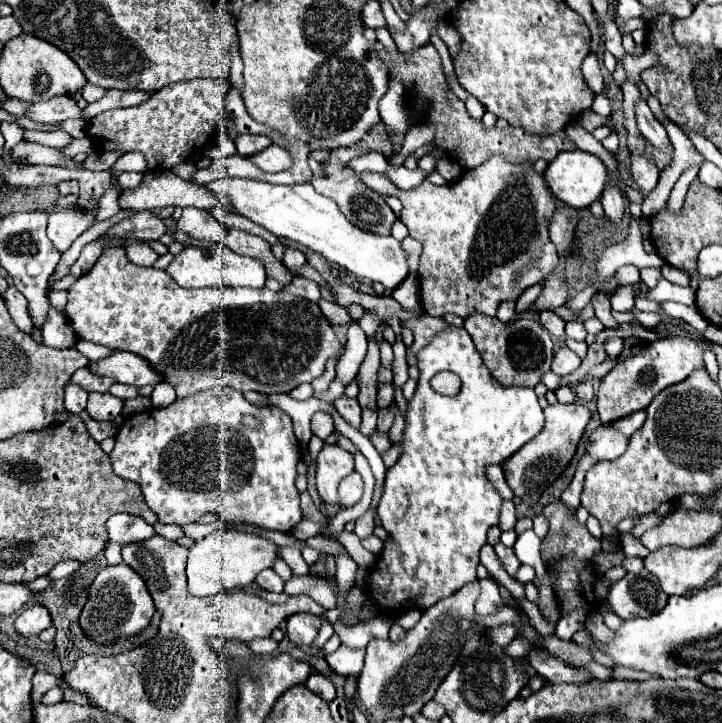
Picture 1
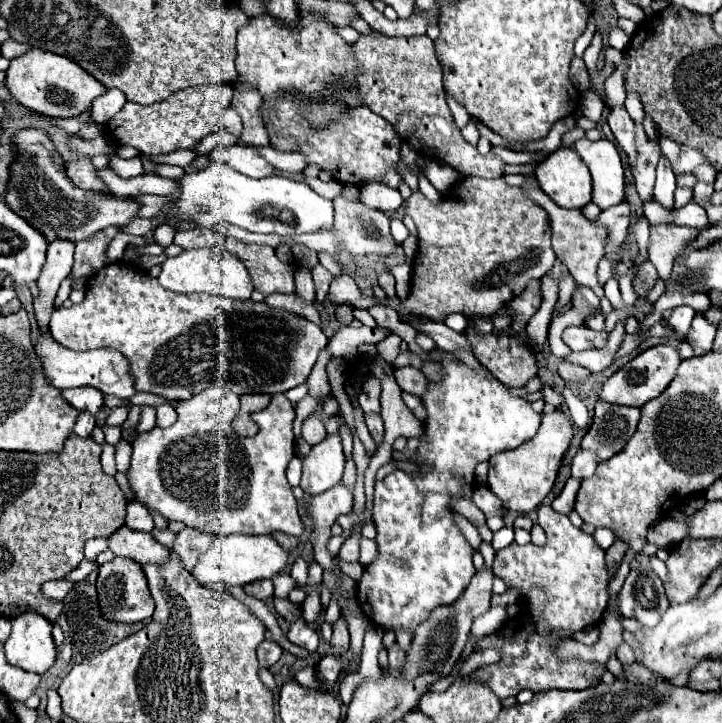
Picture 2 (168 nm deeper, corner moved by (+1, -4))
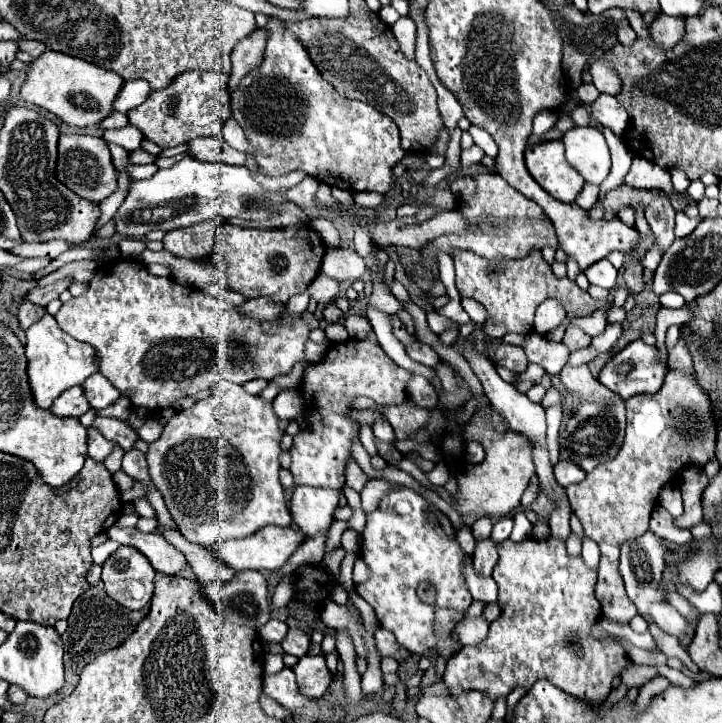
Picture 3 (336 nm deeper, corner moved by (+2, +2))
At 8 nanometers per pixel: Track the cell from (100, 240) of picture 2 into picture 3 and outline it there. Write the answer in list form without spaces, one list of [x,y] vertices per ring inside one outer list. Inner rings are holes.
[[[71,278],[57,280],[57,282],[47,284],[47,286],[35,286],[35,288],[31,288],[29,292],[25,292],[19,300],[15,300],[15,302],[11,304],[9,314],[17,314],[19,308],[21,308],[21,304],[23,304],[25,300],[31,302],[31,304],[35,304],[35,306],[47,306],[51,300],[59,298],[59,294],[61,294],[63,290],[67,290],[69,284],[71,284]]]

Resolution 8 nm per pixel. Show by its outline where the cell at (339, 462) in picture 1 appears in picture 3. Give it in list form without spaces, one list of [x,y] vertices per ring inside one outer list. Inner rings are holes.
[[[373,332],[363,340],[349,338],[347,342],[333,344],[325,358],[317,364],[307,364],[299,392],[303,394],[303,412],[307,414],[309,430],[299,430],[293,436],[291,468],[295,484],[319,488],[343,488],[345,468],[353,458],[351,446],[359,438],[359,424],[351,420],[351,402],[357,396],[369,396],[377,406],[403,404],[407,400],[407,382],[411,374],[399,368],[379,346]]]

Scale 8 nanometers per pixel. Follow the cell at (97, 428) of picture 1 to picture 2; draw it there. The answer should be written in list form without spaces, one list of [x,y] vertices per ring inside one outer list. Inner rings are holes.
[[[104,442],[104,444],[102,444],[102,453],[100,459],[104,471],[108,475],[115,476],[117,472],[115,463],[115,448],[107,442]]]

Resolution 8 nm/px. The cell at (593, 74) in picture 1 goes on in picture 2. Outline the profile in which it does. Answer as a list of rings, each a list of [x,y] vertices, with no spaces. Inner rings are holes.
[[[590,16],[587,22],[586,31],[575,42],[574,53],[576,56],[581,58],[583,57],[585,50],[588,48],[593,39],[595,31],[596,21],[592,16]]]

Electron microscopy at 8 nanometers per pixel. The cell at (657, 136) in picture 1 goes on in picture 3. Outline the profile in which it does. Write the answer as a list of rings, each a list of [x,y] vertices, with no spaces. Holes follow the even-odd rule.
[[[653,202],[653,206],[649,206],[649,210],[645,210],[645,218],[653,230],[659,252],[665,254],[665,250],[675,242],[675,234],[673,234],[675,212],[669,210],[669,206],[665,206],[665,202]]]

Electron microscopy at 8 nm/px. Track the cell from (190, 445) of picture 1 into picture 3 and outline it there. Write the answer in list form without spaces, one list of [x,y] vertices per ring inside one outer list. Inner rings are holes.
[[[221,380],[215,394],[207,400],[199,400],[193,408],[177,412],[165,426],[161,438],[149,444],[147,462],[153,484],[163,494],[167,510],[177,524],[177,530],[193,544],[213,546],[231,538],[245,538],[255,534],[263,526],[291,526],[291,514],[285,502],[283,486],[279,482],[279,440],[283,432],[277,428],[279,418],[275,416],[271,402],[263,402],[259,396],[247,394],[239,384]],[[227,428],[231,436],[219,432]],[[223,442],[223,444],[221,444]]]

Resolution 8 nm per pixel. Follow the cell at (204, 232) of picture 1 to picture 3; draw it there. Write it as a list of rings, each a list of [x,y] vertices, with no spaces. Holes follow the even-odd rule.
[[[205,220],[181,230],[171,230],[163,238],[163,246],[179,258],[207,258],[213,250],[217,226],[219,220]]]

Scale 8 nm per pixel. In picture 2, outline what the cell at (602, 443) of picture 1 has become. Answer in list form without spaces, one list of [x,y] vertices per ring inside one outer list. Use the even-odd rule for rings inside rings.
[[[578,450],[572,460],[572,476],[574,478],[590,478],[596,472],[598,466],[598,454],[592,450]]]

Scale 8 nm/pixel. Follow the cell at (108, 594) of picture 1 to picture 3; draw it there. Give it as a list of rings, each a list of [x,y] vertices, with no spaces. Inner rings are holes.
[[[119,546],[103,564],[107,594],[129,610],[141,610],[153,596],[155,570],[149,560],[129,546]]]

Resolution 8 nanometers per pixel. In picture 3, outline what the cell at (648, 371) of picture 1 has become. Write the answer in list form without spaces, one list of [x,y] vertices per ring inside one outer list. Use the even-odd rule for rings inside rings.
[[[641,340],[631,342],[629,346],[625,346],[621,352],[617,352],[599,372],[597,380],[607,386],[609,390],[613,390],[615,394],[619,394],[623,400],[635,396],[635,394],[653,394],[663,386],[663,378],[665,378],[665,366],[659,360],[657,348],[655,346],[647,346]]]

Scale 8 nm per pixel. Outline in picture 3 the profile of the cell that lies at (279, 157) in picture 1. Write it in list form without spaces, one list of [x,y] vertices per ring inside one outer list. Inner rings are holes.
[[[195,138],[187,142],[187,154],[201,162],[223,162],[223,164],[243,164],[245,154],[231,148],[225,138]]]

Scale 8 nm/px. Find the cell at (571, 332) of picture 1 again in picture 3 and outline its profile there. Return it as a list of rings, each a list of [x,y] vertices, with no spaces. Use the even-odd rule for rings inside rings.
[[[567,326],[565,336],[563,336],[563,344],[565,344],[571,352],[581,350],[581,348],[587,348],[589,342],[591,342],[591,338],[589,338],[583,330],[579,330],[577,326]]]

